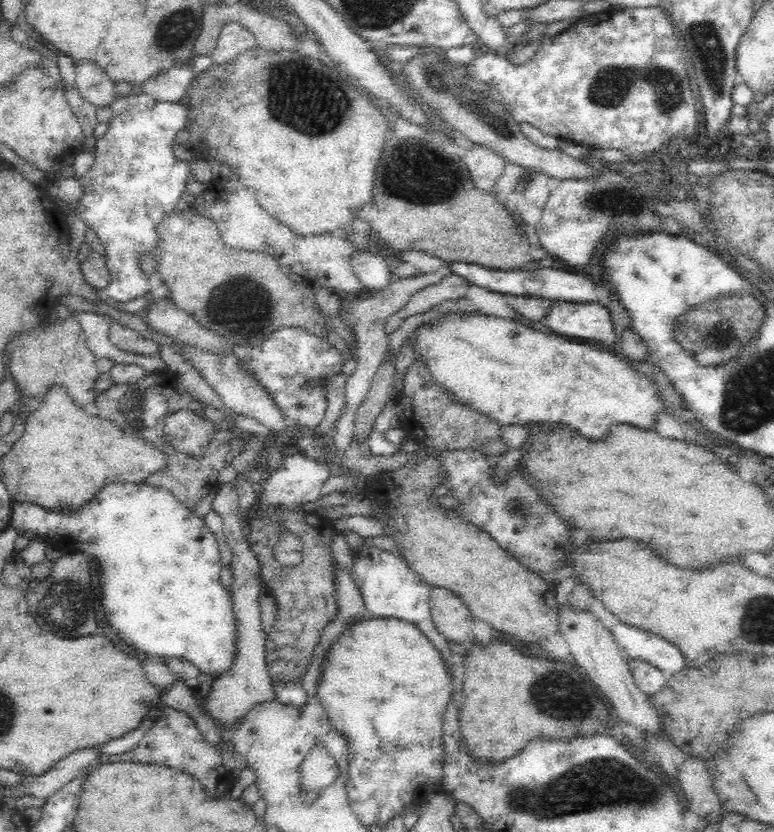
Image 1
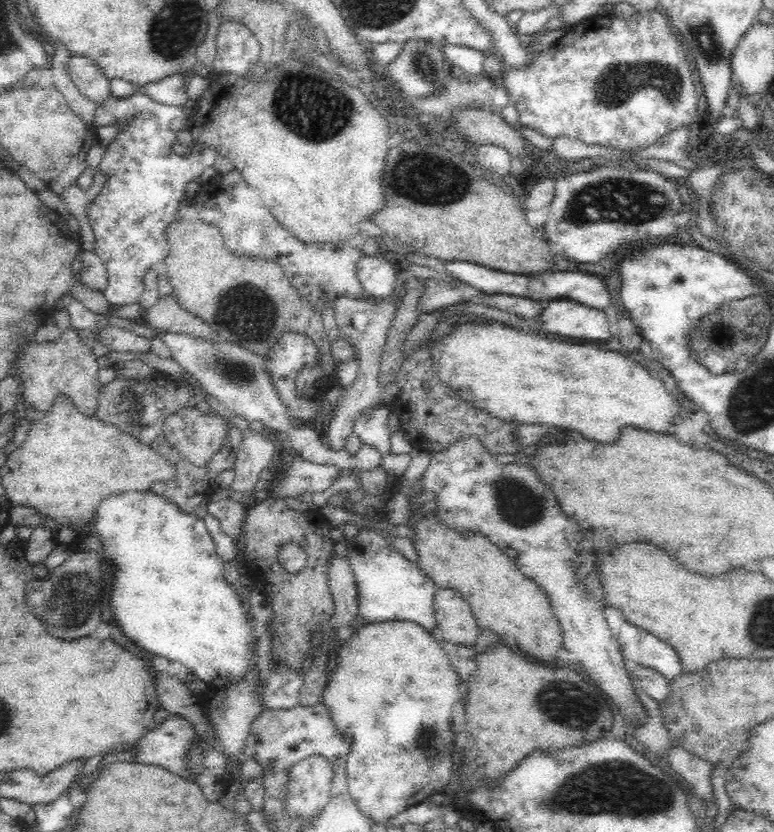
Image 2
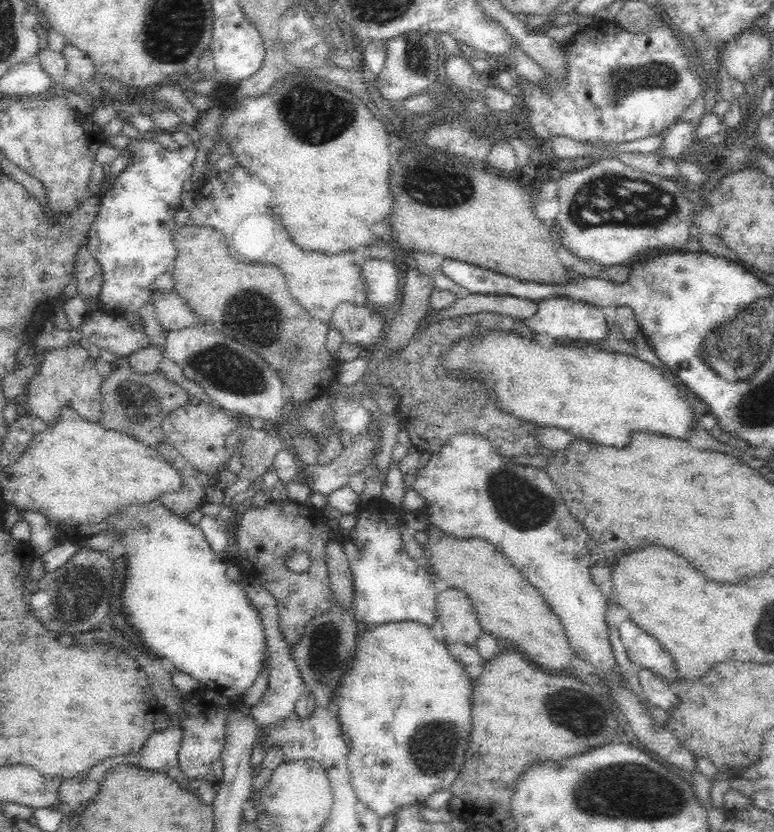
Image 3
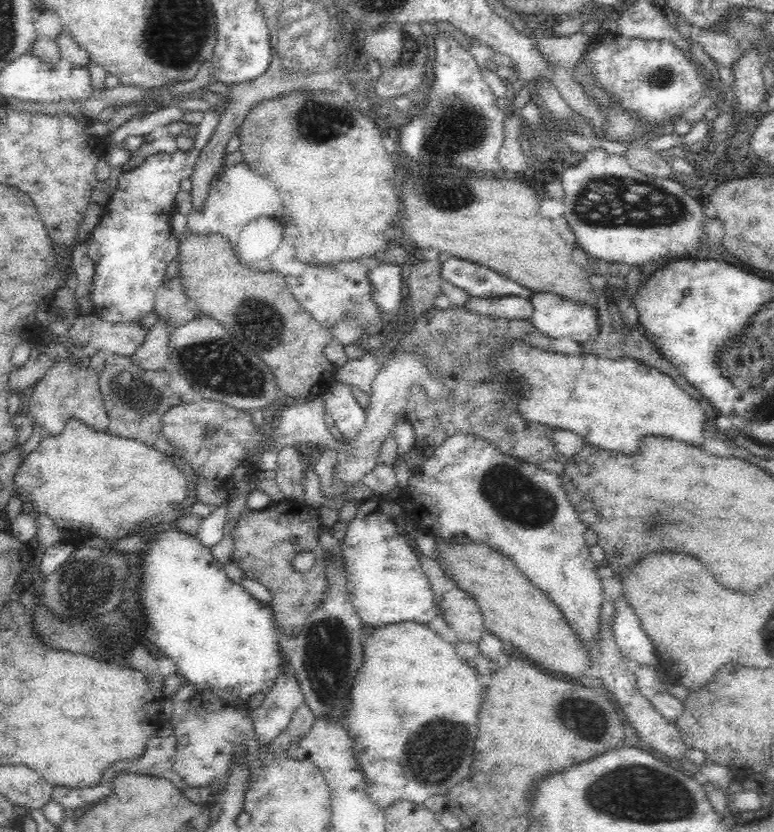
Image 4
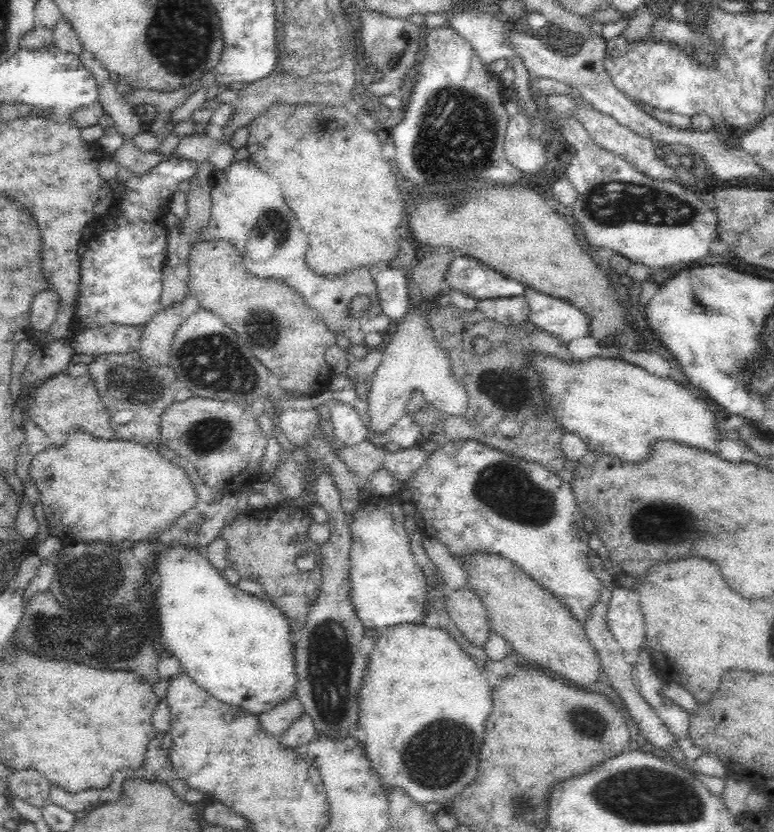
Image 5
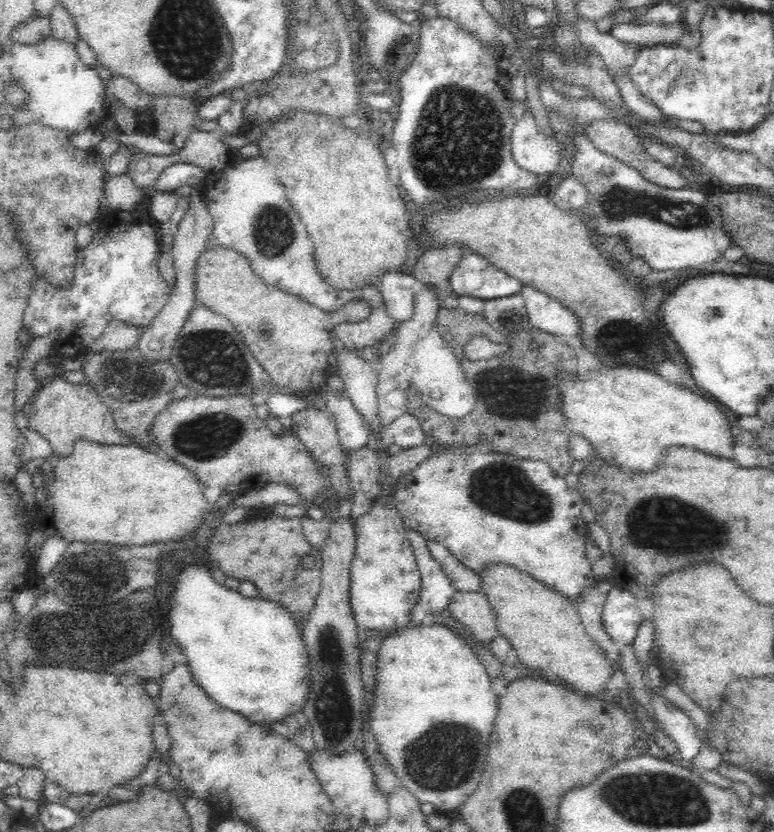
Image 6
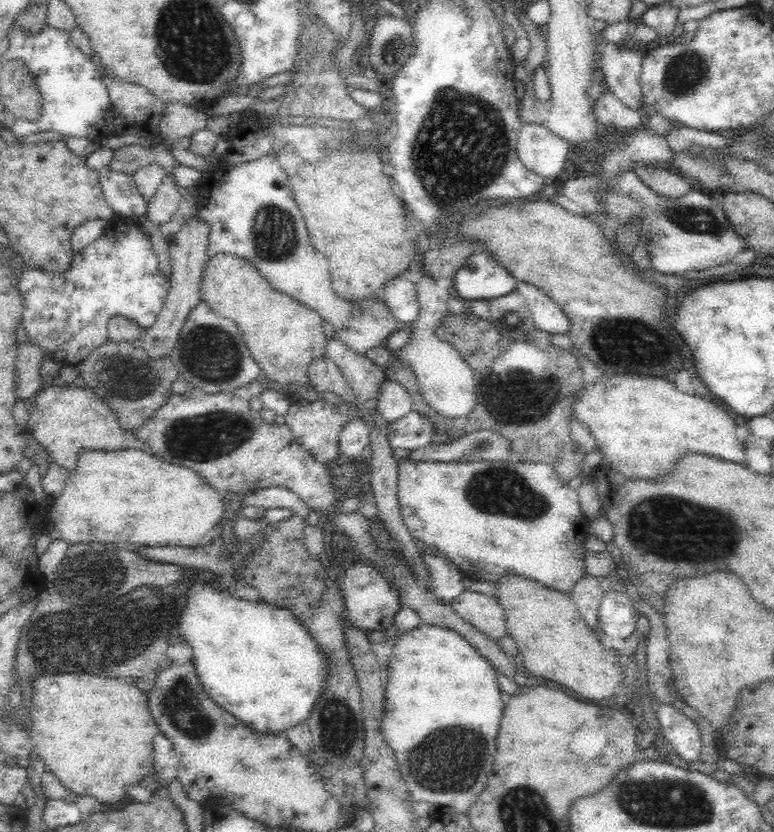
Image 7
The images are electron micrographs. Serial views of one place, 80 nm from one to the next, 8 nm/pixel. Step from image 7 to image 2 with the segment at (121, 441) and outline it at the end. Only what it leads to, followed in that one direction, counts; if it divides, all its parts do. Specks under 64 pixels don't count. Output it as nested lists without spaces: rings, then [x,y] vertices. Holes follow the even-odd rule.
[[[70,327],[63,330],[62,336],[53,344],[27,342],[17,354],[13,373],[22,380],[21,387],[28,410],[38,410],[46,416],[56,397],[66,395],[81,414],[91,418],[96,414],[102,386],[98,362],[92,350],[81,344],[78,330]]]

